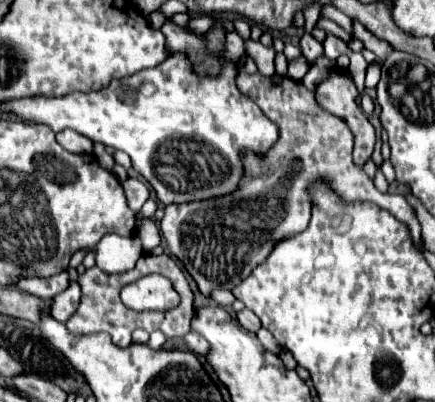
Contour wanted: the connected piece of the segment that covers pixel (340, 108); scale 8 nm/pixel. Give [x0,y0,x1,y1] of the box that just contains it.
[314,68,376,166]

